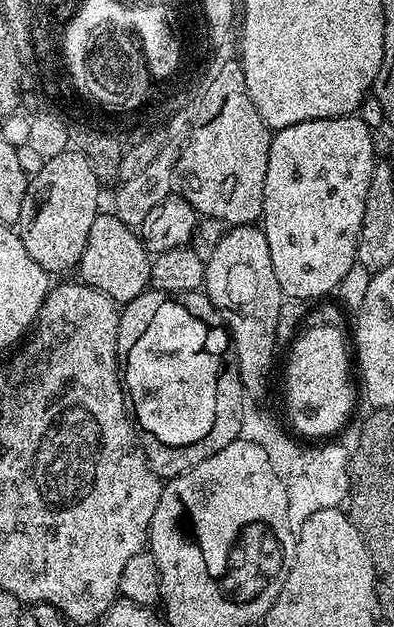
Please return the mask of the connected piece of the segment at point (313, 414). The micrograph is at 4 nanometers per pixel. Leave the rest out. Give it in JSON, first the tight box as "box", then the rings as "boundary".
{"box":[283,327,357,439],"boundary":[[[313,327],[312,329],[304,328],[302,332],[298,334],[290,342],[289,348],[291,348],[291,354],[287,357],[287,370],[283,373],[283,405],[287,408],[287,415],[285,414],[286,420],[291,420],[291,425],[296,429],[299,433],[304,433],[307,437],[323,437],[319,439],[327,439],[330,433],[338,434],[340,430],[347,425],[348,421],[350,421],[352,412],[356,408],[357,404],[357,389],[353,384],[353,361],[349,356],[349,341],[343,338],[345,335],[343,329],[338,329],[337,327]]]}

